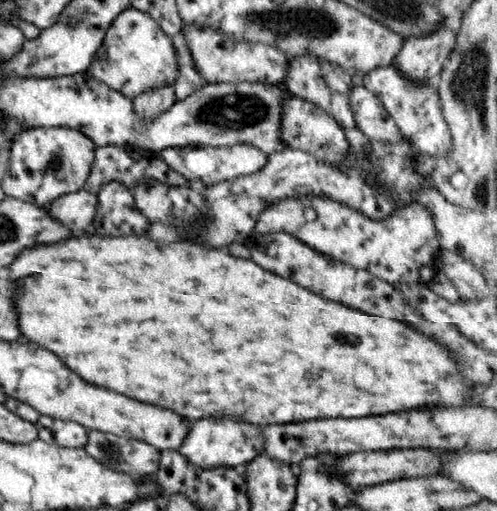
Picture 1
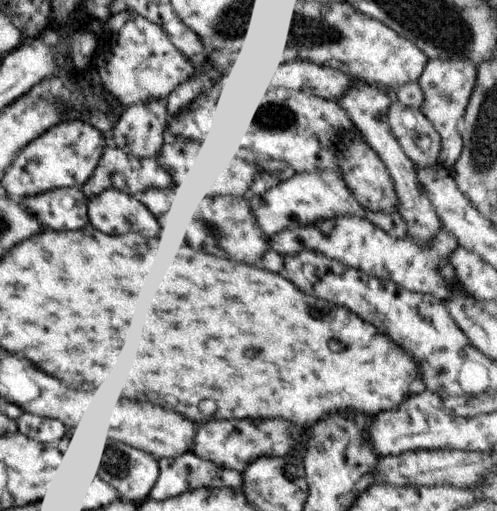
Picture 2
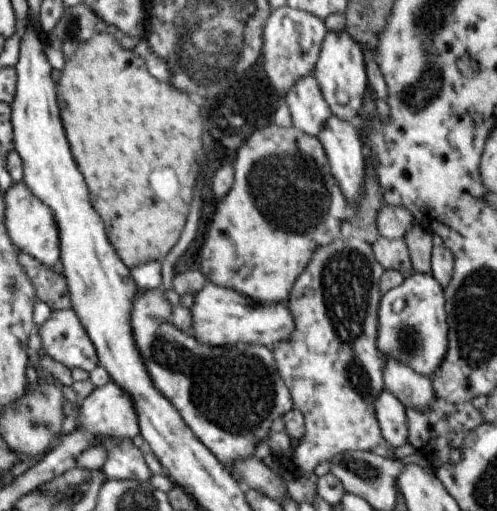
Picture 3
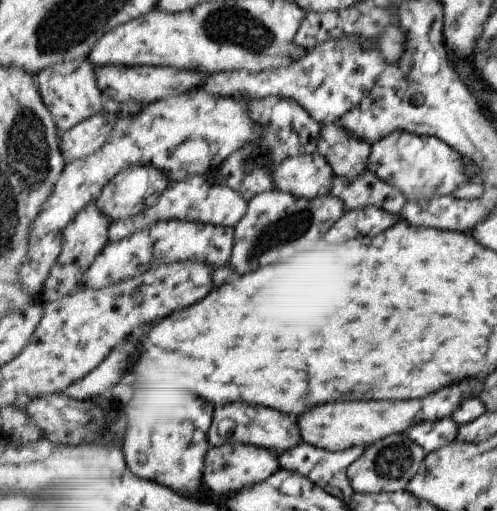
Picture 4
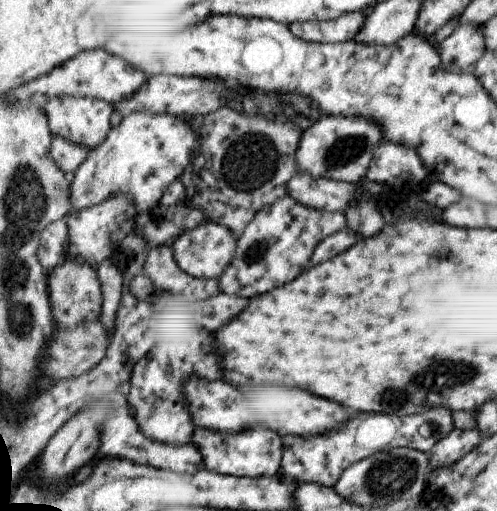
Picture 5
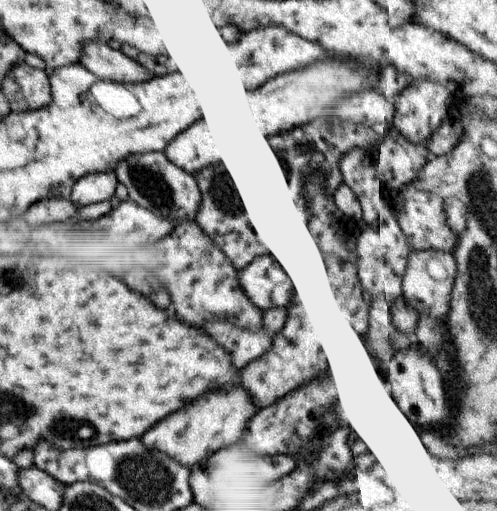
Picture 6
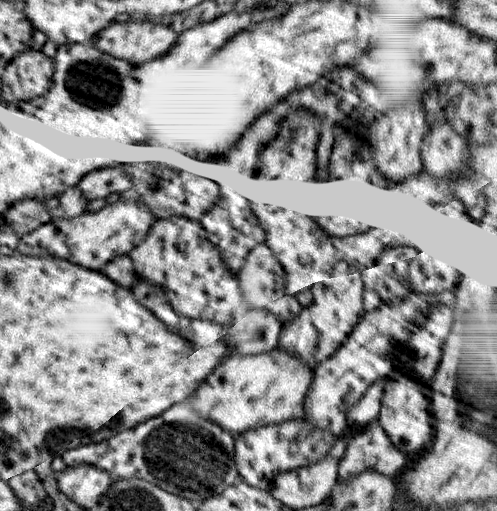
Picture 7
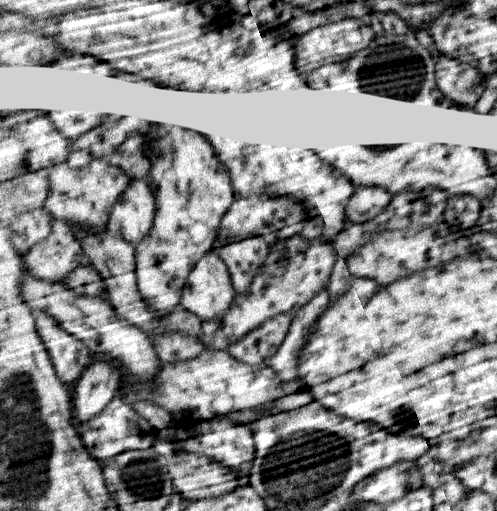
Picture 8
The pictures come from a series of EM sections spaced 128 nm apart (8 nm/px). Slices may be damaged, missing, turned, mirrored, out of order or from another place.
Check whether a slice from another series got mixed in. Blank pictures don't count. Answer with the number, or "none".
3

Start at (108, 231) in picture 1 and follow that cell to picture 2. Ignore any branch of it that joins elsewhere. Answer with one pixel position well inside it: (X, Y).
(115, 212)

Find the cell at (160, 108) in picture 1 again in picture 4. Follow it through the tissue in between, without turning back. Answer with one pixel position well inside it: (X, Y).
(348, 157)

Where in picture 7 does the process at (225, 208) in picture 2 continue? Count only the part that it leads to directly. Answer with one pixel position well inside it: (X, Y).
(176, 254)

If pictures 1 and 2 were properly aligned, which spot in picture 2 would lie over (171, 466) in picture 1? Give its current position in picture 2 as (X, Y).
(166, 468)

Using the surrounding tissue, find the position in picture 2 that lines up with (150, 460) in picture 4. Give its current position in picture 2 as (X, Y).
(364, 467)

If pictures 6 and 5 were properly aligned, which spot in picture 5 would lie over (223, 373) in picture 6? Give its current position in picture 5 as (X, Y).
(253, 343)

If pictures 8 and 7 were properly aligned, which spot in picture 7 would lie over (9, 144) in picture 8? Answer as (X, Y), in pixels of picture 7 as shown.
(477, 109)

